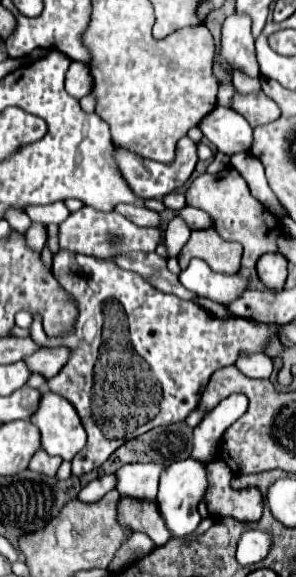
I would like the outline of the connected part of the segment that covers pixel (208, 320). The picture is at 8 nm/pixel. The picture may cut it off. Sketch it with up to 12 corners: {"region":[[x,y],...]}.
{"region":[[58,251],[80,315],[48,379],[88,445],[74,477],[184,421],[278,331]]}

